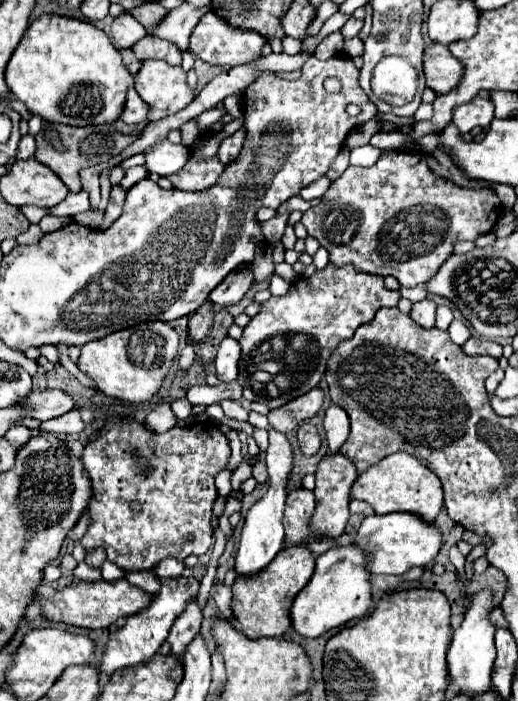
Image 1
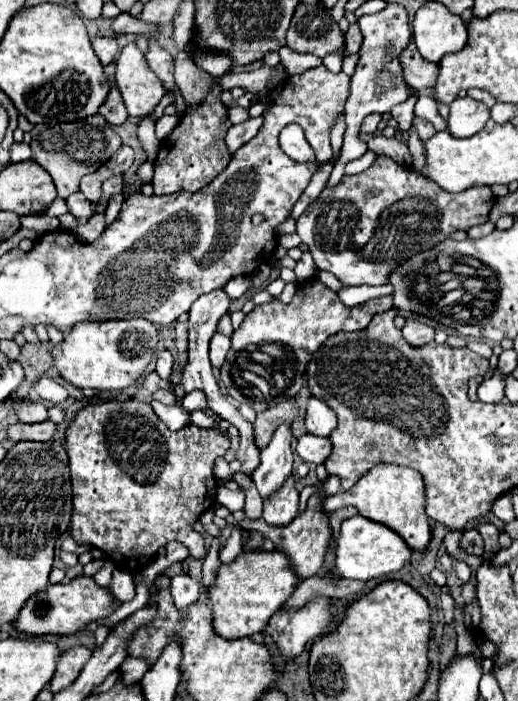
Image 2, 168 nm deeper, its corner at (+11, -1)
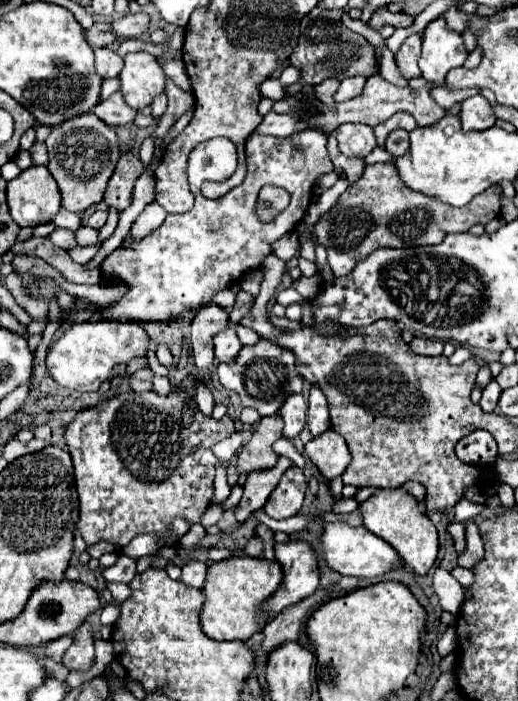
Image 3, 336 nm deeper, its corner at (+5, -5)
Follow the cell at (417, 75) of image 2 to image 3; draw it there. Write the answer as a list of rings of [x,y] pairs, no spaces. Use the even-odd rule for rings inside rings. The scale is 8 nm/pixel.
[[[410,35],[404,45],[398,49],[396,53],[396,65],[400,69],[400,73],[406,77],[406,79],[414,79],[414,77],[420,77],[420,67],[418,67],[418,57],[420,57],[420,35]]]

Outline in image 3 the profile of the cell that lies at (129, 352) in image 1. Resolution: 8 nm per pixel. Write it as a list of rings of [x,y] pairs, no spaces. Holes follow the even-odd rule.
[[[84,321],[74,323],[56,343],[50,345],[46,365],[58,385],[76,391],[98,391],[98,387],[112,375],[118,363],[130,363],[136,357],[146,357],[150,335],[138,323],[130,321]]]

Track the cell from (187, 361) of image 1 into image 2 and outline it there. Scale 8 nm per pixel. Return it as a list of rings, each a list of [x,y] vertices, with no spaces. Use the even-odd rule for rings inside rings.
[[[160,351],[158,353],[158,359],[156,359],[156,373],[162,377],[162,379],[168,379],[170,373],[172,373],[172,353],[170,351]]]

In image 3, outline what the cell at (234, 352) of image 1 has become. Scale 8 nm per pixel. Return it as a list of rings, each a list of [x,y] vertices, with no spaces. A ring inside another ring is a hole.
[[[228,327],[226,331],[222,331],[222,333],[216,335],[214,347],[216,347],[216,359],[218,359],[220,363],[230,363],[230,361],[238,355],[242,343],[240,343],[236,331]]]

